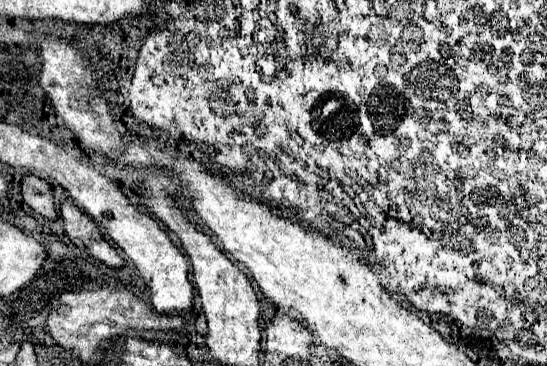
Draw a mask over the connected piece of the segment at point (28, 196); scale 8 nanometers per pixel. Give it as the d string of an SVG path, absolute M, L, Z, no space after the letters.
M27 175L21 182L21 194L23 200L43 218L47 220L57 220L57 210L55 210L55 196L53 196L53 186L45 182L43 178L34 175Z

